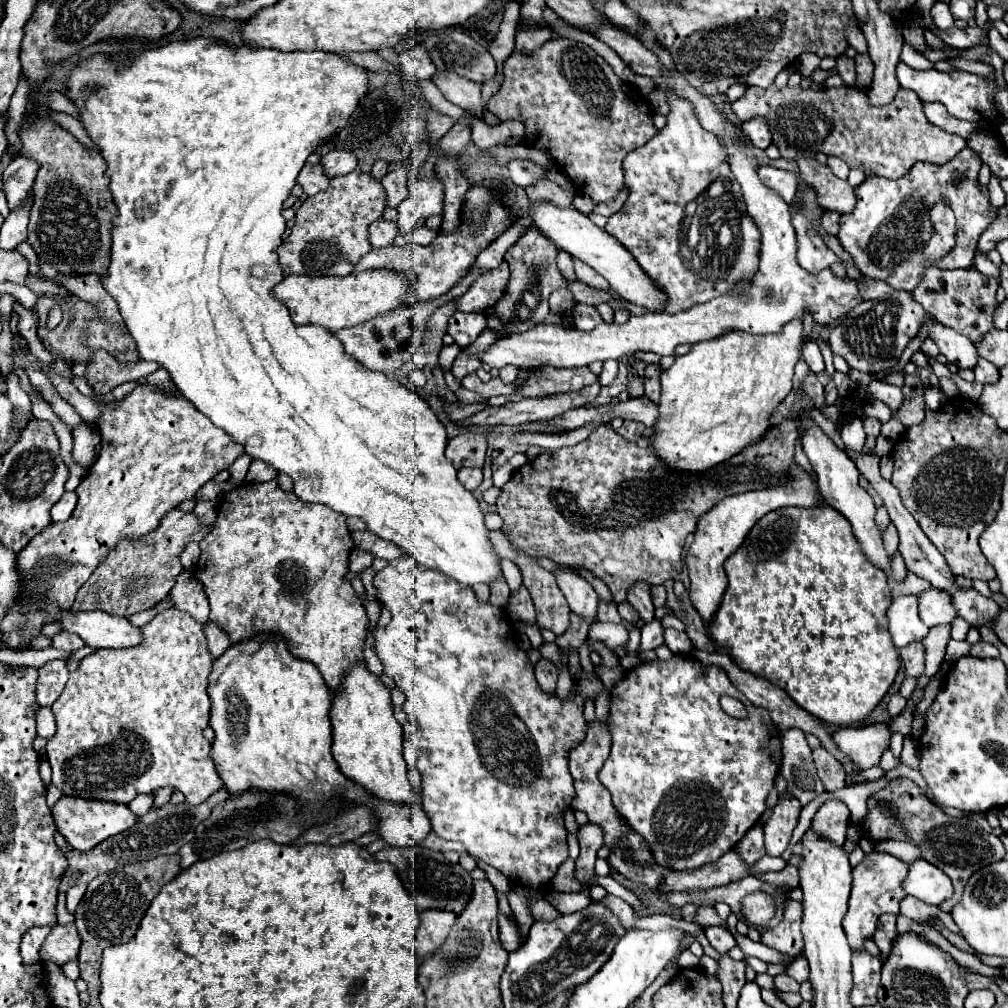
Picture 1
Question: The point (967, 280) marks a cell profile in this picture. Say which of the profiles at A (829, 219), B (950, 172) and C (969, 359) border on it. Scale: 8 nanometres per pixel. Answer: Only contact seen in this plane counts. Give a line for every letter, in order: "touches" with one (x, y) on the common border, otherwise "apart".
A: apart
B: touches (942, 269)
C: touches (952, 328)

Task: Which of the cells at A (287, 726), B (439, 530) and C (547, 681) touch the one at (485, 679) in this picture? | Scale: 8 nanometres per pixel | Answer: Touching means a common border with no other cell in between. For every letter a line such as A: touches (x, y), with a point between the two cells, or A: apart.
A: touches (428, 817)
B: touches (437, 570)
C: touches (539, 684)

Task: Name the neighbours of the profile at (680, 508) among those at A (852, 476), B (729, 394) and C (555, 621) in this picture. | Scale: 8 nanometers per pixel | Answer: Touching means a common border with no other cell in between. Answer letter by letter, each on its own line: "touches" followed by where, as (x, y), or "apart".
A: touches (797, 427)
B: touches (710, 466)
C: touches (517, 545)

